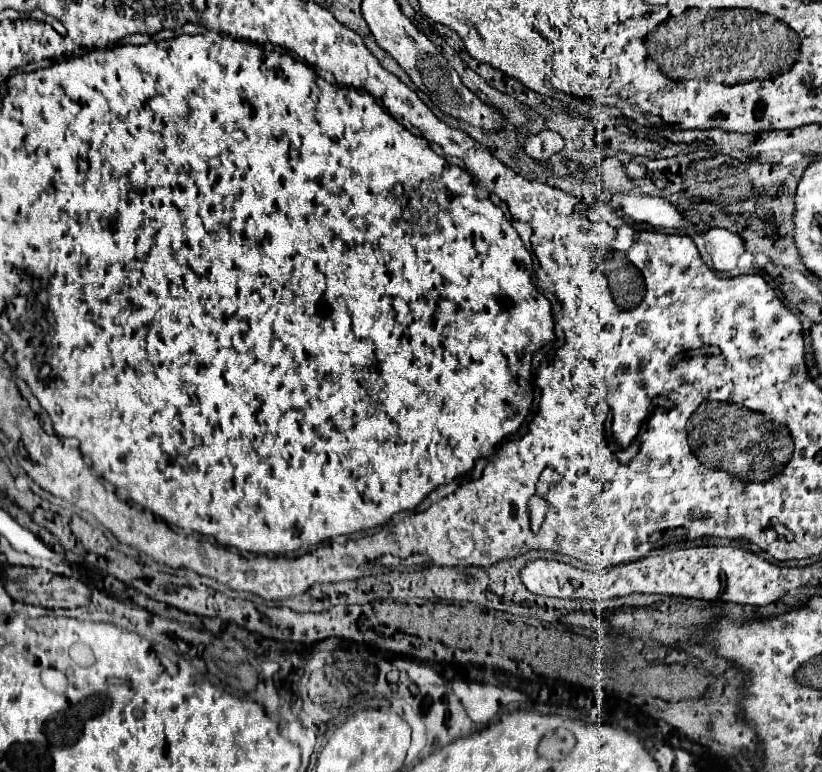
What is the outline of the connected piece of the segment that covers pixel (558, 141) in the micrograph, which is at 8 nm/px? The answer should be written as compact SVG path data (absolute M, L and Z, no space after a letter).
M545 129L536 135L527 136L525 154L539 161L549 160L549 156L561 151L564 141L555 131Z

